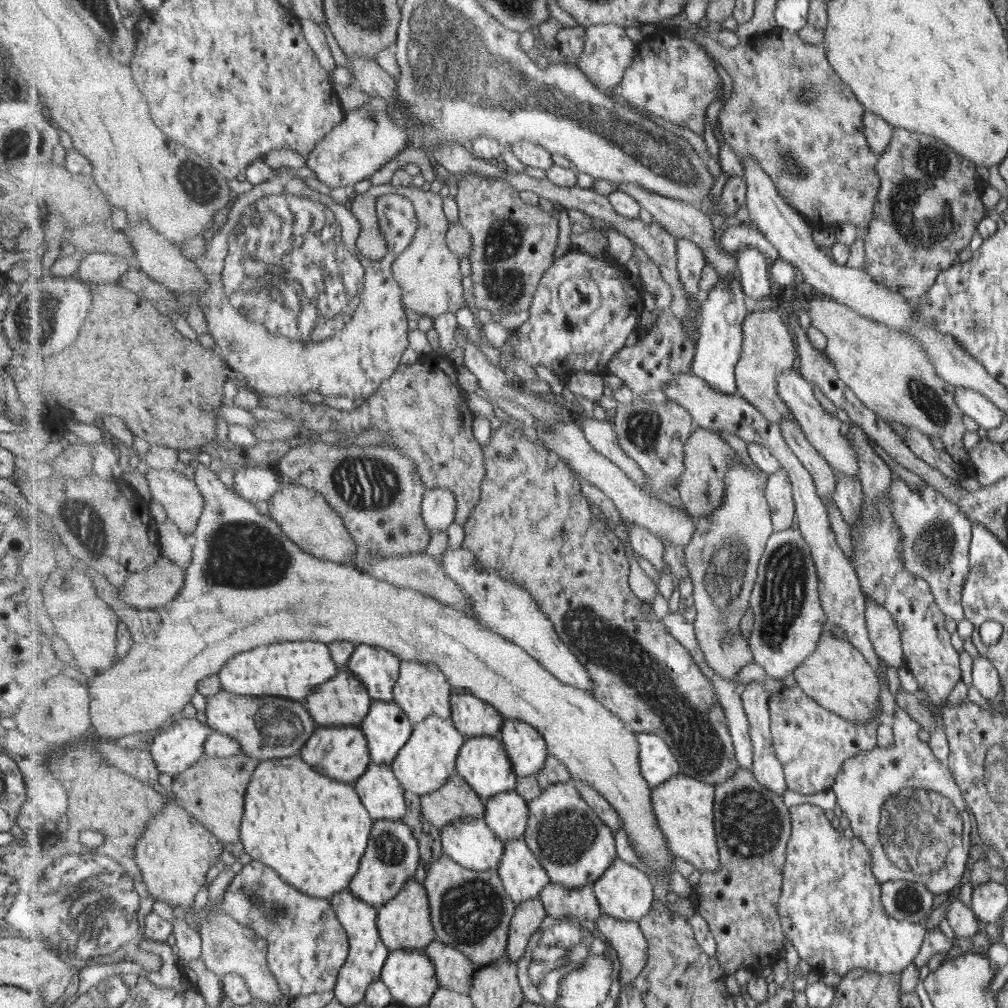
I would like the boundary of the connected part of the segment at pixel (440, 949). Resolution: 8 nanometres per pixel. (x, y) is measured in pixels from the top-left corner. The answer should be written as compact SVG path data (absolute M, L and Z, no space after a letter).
M434 941L425 952L436 964L441 987L469 994L478 968L467 955L441 941Z

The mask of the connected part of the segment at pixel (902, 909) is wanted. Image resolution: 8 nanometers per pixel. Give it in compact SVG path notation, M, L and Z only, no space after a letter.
M888 881L881 884L881 904L889 916L900 921L923 923L933 906L933 895L917 881Z

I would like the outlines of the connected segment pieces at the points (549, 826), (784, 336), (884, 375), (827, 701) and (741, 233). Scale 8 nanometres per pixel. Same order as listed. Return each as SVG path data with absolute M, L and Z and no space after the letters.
M574 780L547 787L528 805L530 814L524 839L547 870L551 883L573 890L585 888L597 883L615 864L614 834L581 796Z
M772 309L763 311L753 311L747 314L747 319L744 323L744 345L742 348L742 356L740 363L736 367L736 384L737 393L744 397L752 406L755 406L759 411L765 414L772 422L781 423L781 420L785 416L791 415L791 408L787 405L787 402L780 396L778 390L777 378L781 376L783 372L789 371L797 360L797 348L795 348L795 342L793 342L793 336L789 332L790 328L788 324L783 322L781 314L778 314Z
M816 294L807 298L807 303L811 324L825 334L827 354L839 377L867 409L888 422L917 427L928 437L937 436L957 464L969 461L963 443L966 430L961 421L962 412L954 402L954 390L936 373L928 354L914 338L872 321L832 298Z
M826 630L816 651L793 675L797 684L809 696L836 714L843 723L867 724L873 720L877 710L880 681L867 657L846 638L838 639Z
M750 222L726 228L718 235L718 242L721 248L729 253L739 251L745 246L755 246L772 261L780 258L780 252L766 238L764 232L755 225L750 226Z

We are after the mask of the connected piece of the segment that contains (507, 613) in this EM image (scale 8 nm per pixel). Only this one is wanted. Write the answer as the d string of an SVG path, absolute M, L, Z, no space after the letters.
M465 546L447 547L441 556L441 561L449 577L459 583L463 591L471 597L471 603L474 604L474 610L476 610L474 618L477 618L483 627L521 645L521 648L540 661L545 668L549 669L549 672L565 684L594 692L595 683L589 675L588 668L581 663L568 644L561 640L552 620L549 620L549 616L540 610L537 600L528 589L517 584L515 580L507 580L499 572L481 568L477 556Z

